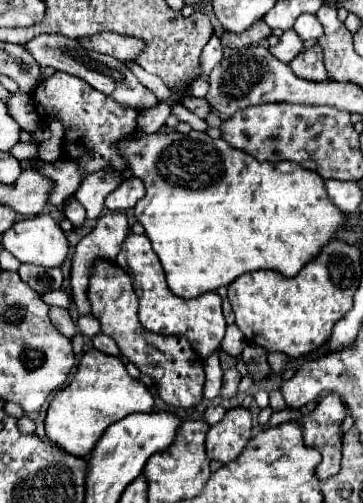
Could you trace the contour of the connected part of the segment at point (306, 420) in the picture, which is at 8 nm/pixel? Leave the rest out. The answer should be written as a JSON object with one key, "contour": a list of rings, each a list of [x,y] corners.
{"contour":[[[329,394],[319,400],[315,410],[299,420],[303,428],[303,442],[321,452],[321,462],[315,470],[319,480],[327,480],[341,470],[341,424],[347,416],[345,404],[339,396]]]}

